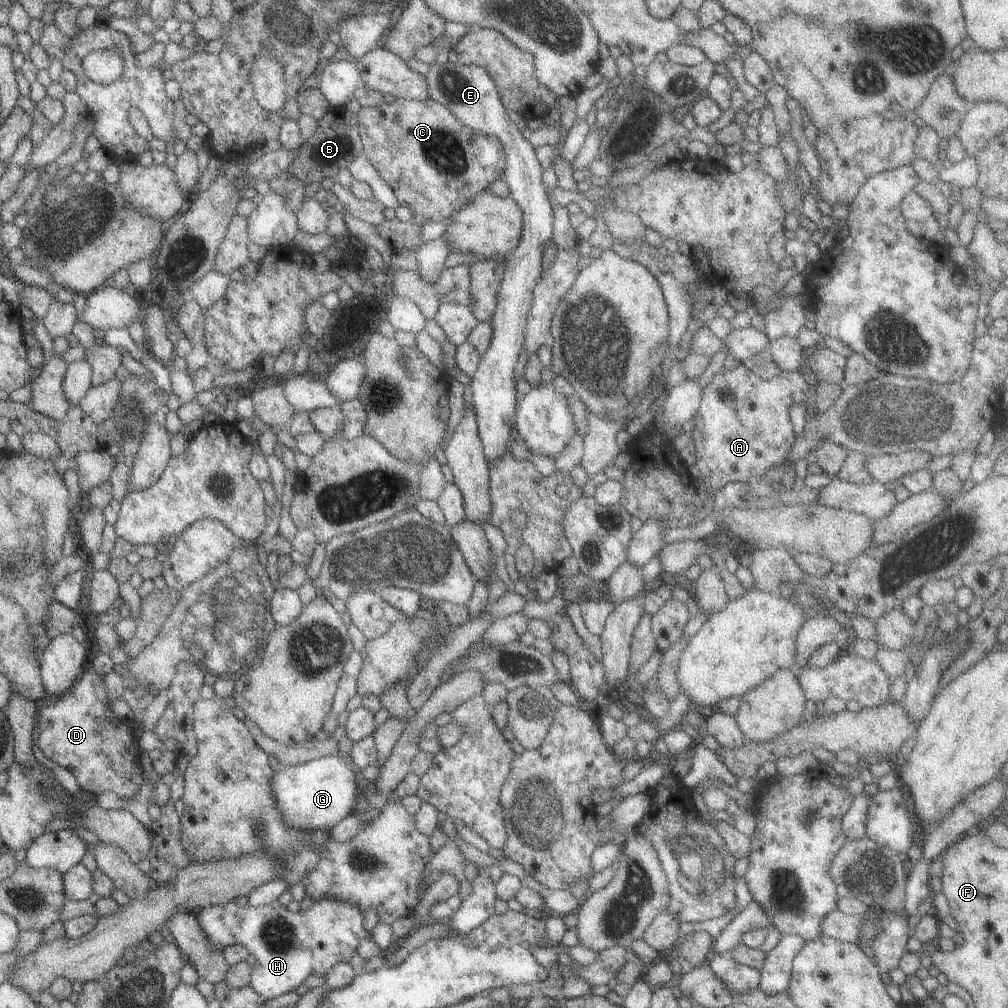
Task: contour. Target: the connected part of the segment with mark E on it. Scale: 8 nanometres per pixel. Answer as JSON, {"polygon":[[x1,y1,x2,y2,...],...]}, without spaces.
{"polygon":[[432,63,427,72,428,99,445,106,451,115,473,133,496,139,502,147,504,166,501,179,507,184,509,197,519,206,523,216,523,227,517,247,507,254,500,288,496,295,496,306,490,324,492,336,489,347,481,354,475,372,470,377,468,388,470,402,476,419,476,430,483,459,487,464,501,459,507,451,513,433,514,409,517,400,513,369,521,352,523,328,531,292,541,273,542,250,549,245,552,236,552,207,546,200,542,186,542,168,533,148,517,130,501,105,493,82,477,66]]}

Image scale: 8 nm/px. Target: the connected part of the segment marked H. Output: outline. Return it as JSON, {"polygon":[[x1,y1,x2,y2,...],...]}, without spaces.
{"polygon":[[327,895,313,900,307,910,297,912,289,912,276,901,257,907,237,906,230,901,202,907,194,914,197,927,213,951,240,945,248,953,252,962,248,986,265,1001,296,990,311,974,325,976,335,964,347,963,361,940,370,939,370,932,363,929,360,910,348,901]]}

